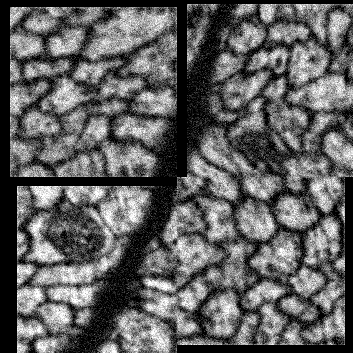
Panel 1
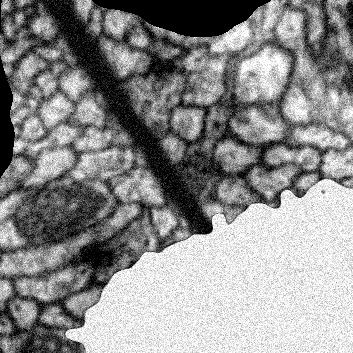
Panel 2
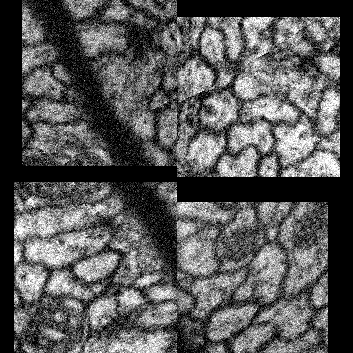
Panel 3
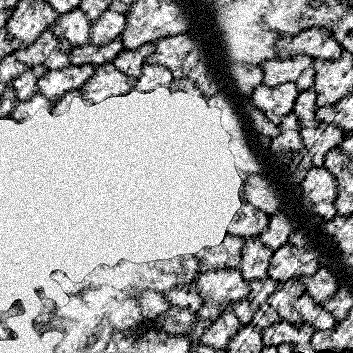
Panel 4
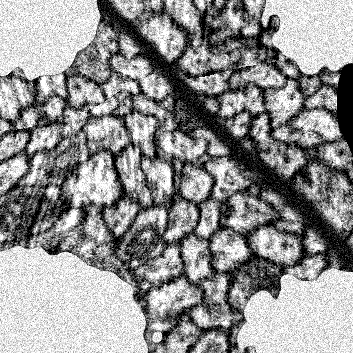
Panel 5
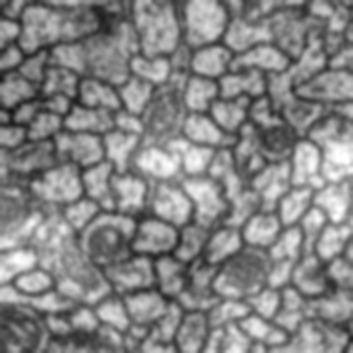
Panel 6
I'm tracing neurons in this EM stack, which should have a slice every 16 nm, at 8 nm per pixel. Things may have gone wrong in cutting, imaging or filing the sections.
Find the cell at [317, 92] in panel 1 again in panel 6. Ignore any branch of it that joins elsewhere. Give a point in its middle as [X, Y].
[327, 86]

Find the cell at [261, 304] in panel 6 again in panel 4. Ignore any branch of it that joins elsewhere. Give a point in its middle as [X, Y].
[321, 286]

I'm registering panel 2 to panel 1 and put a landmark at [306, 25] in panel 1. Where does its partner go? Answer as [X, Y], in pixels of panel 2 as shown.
[347, 134]

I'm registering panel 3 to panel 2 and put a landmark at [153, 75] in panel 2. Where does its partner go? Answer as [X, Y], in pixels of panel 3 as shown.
[132, 49]

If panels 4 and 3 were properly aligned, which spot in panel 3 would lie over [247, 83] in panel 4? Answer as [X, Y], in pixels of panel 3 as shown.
[213, 152]

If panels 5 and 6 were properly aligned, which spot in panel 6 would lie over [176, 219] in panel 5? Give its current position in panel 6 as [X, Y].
[147, 234]

